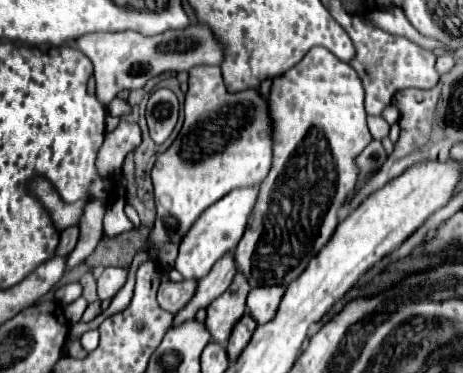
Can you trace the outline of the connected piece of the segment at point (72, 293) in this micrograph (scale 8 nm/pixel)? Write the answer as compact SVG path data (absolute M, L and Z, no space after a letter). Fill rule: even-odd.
M65 284L65 286L61 286L57 292L55 292L55 300L59 302L59 304L71 304L73 300L77 300L81 296L81 284Z

